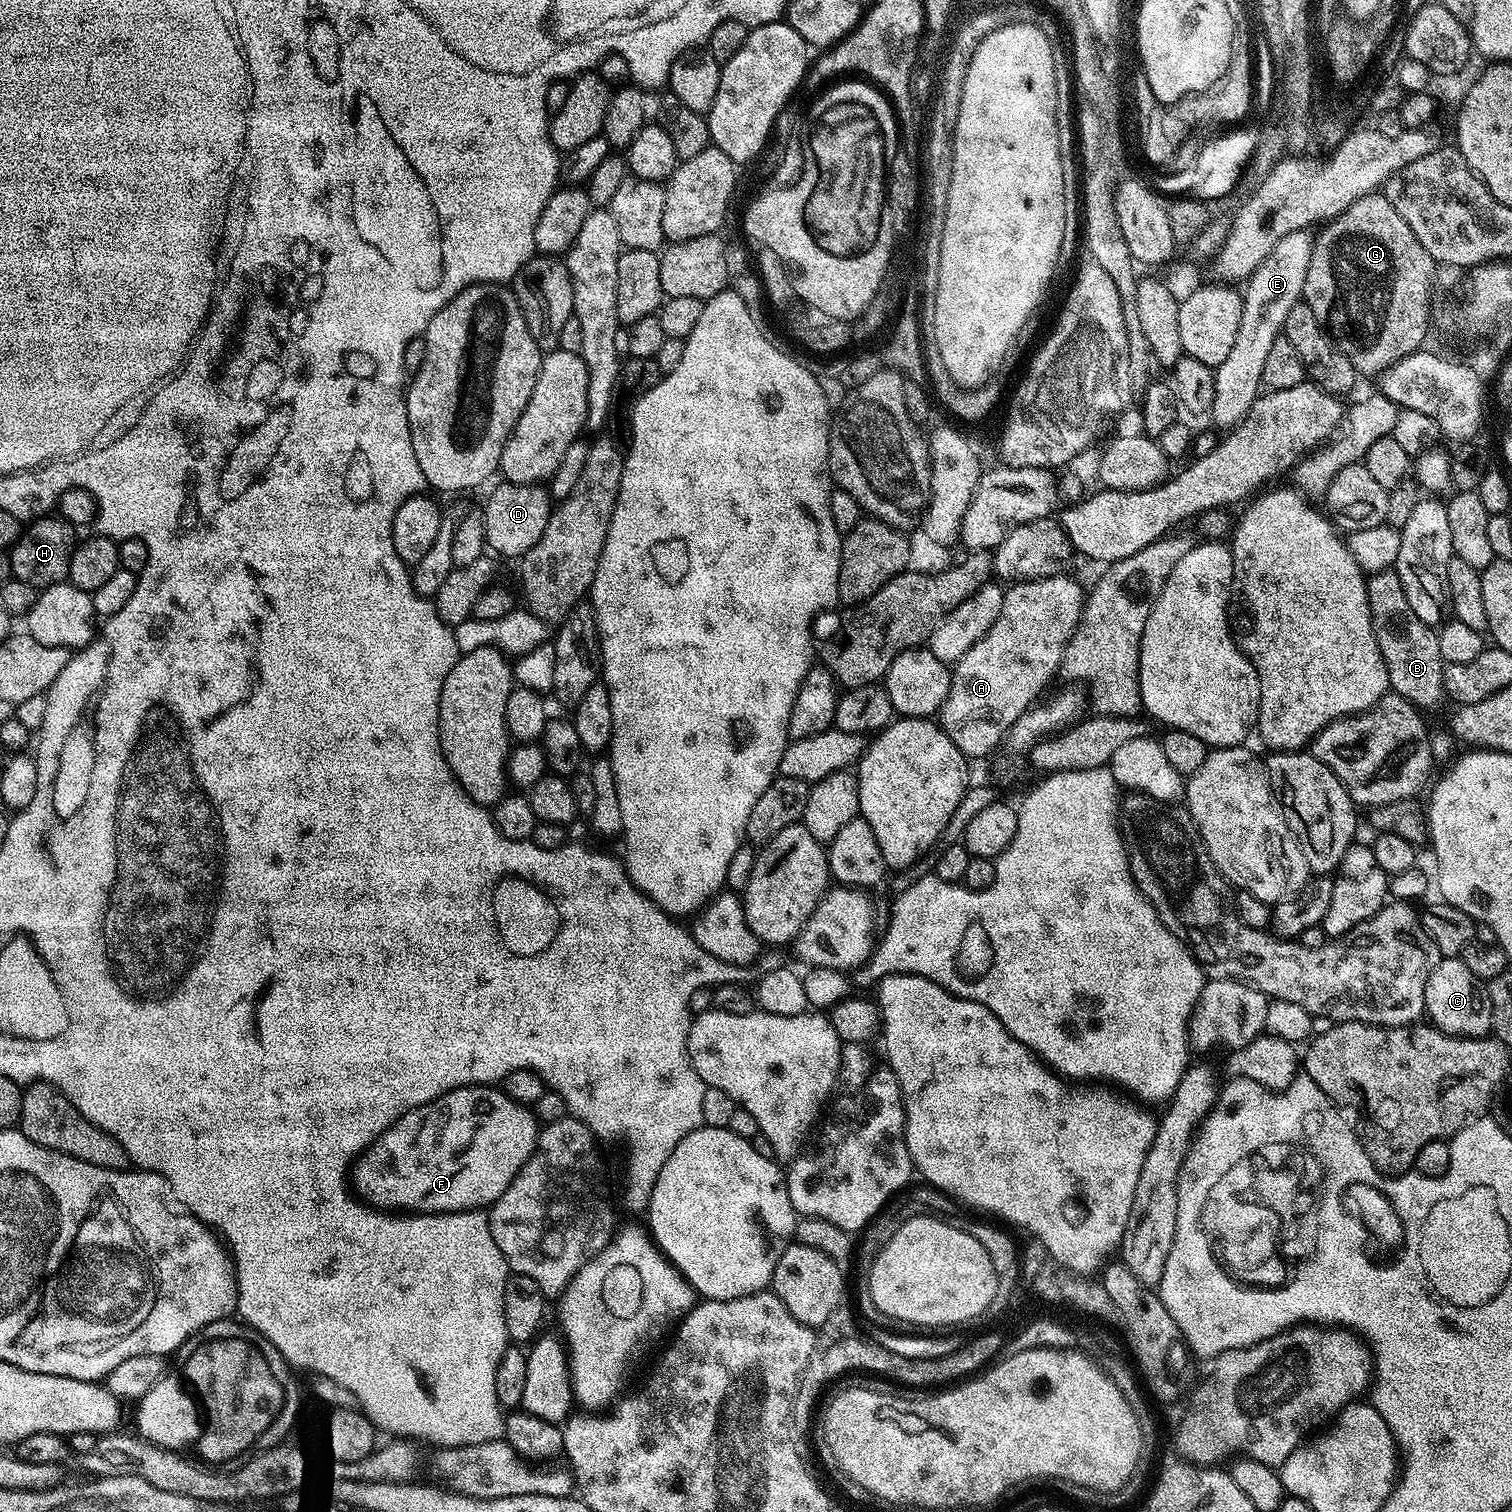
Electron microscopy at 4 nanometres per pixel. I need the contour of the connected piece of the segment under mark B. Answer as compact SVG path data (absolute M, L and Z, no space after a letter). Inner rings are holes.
M1394 570L1371 573L1367 582L1374 638L1378 642L1378 650L1382 650L1382 662L1386 662L1389 689L1409 700L1421 713L1429 714L1446 700L1446 665L1442 650L1438 650L1437 629L1414 614L1406 599L1406 590L1402 590L1402 582Z

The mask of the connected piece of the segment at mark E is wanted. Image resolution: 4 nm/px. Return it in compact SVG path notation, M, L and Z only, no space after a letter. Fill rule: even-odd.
M1307 229L1286 234L1259 264L1258 270L1248 278L1248 288L1242 294L1244 302L1238 338L1234 340L1234 347L1225 361L1214 370L1215 398L1208 416L1217 425L1214 425L1217 429L1225 432L1239 425L1260 394L1263 385L1262 369L1266 366L1267 355L1283 333L1290 310L1303 299L1305 270L1310 266L1313 243L1313 237Z

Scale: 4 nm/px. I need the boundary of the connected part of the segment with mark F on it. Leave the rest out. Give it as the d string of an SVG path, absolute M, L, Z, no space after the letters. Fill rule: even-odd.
M496 1086L455 1088L428 1104L398 1118L356 1162L352 1176L355 1189L370 1204L382 1210L422 1212L467 1212L487 1209L514 1182L538 1147L541 1125L531 1107L519 1104Z

